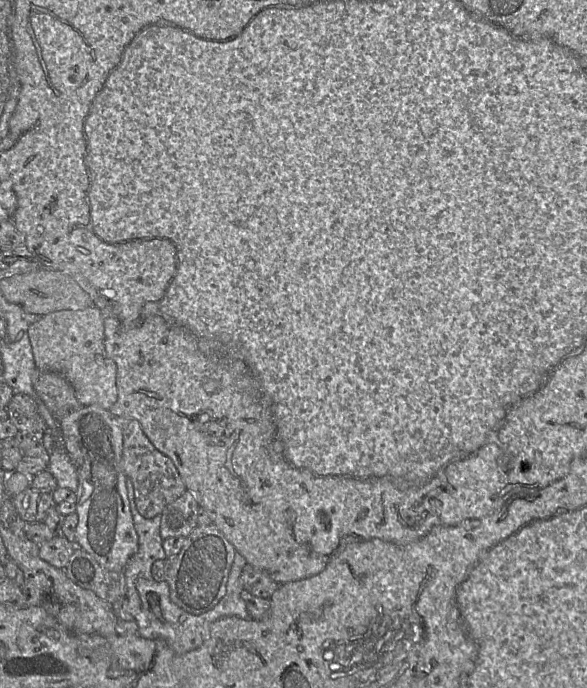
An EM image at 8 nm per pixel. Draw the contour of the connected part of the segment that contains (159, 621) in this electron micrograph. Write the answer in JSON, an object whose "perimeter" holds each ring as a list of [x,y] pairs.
{"perimeter":[[[129,477],[126,479],[126,488],[134,527],[138,534],[139,548],[126,564],[124,575],[129,612],[138,625],[139,636],[146,639],[162,639],[177,654],[185,654],[199,648],[209,638],[212,624],[220,618],[236,616],[242,619],[252,619],[241,597],[241,592],[244,590],[241,573],[247,562],[238,552],[236,552],[231,566],[226,593],[211,610],[194,615],[184,611],[171,601],[168,583],[166,581],[156,581],[151,573],[154,562],[164,560],[167,557],[162,546],[163,539],[160,536],[162,515],[144,518],[136,508],[134,487]]]}

